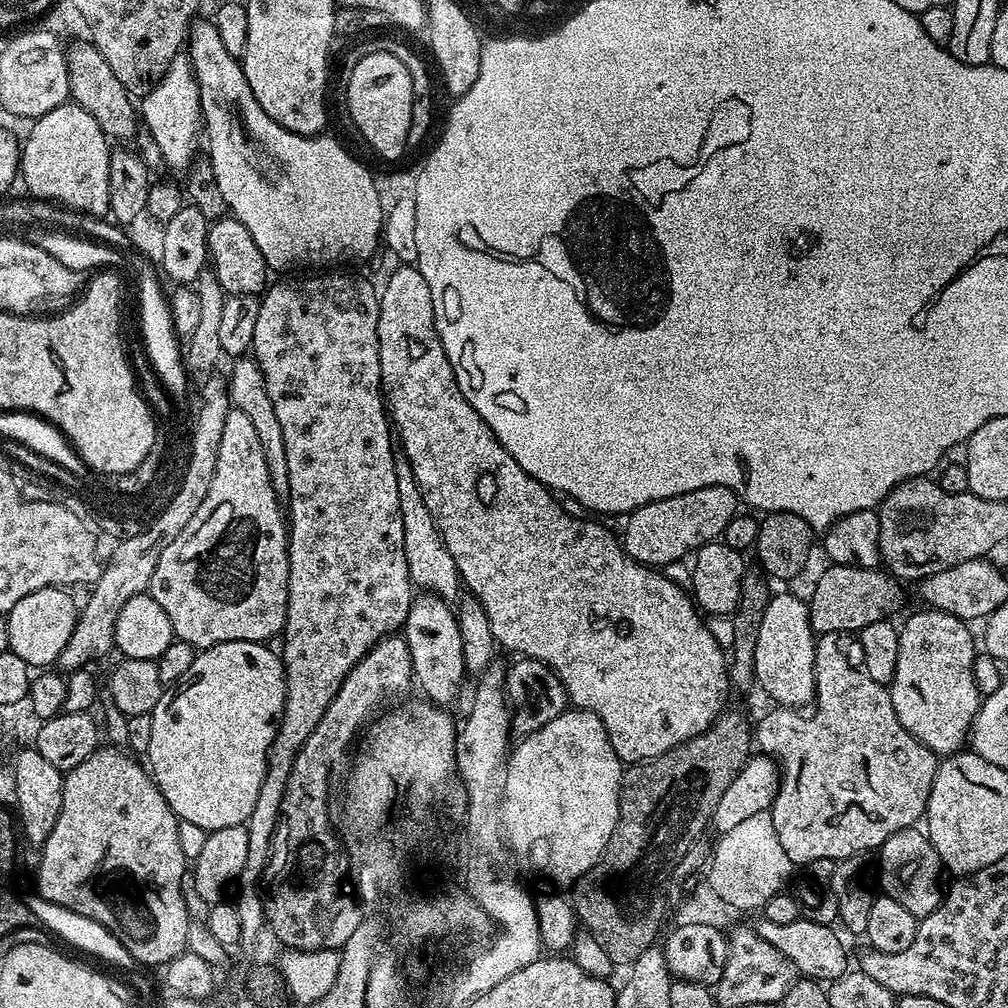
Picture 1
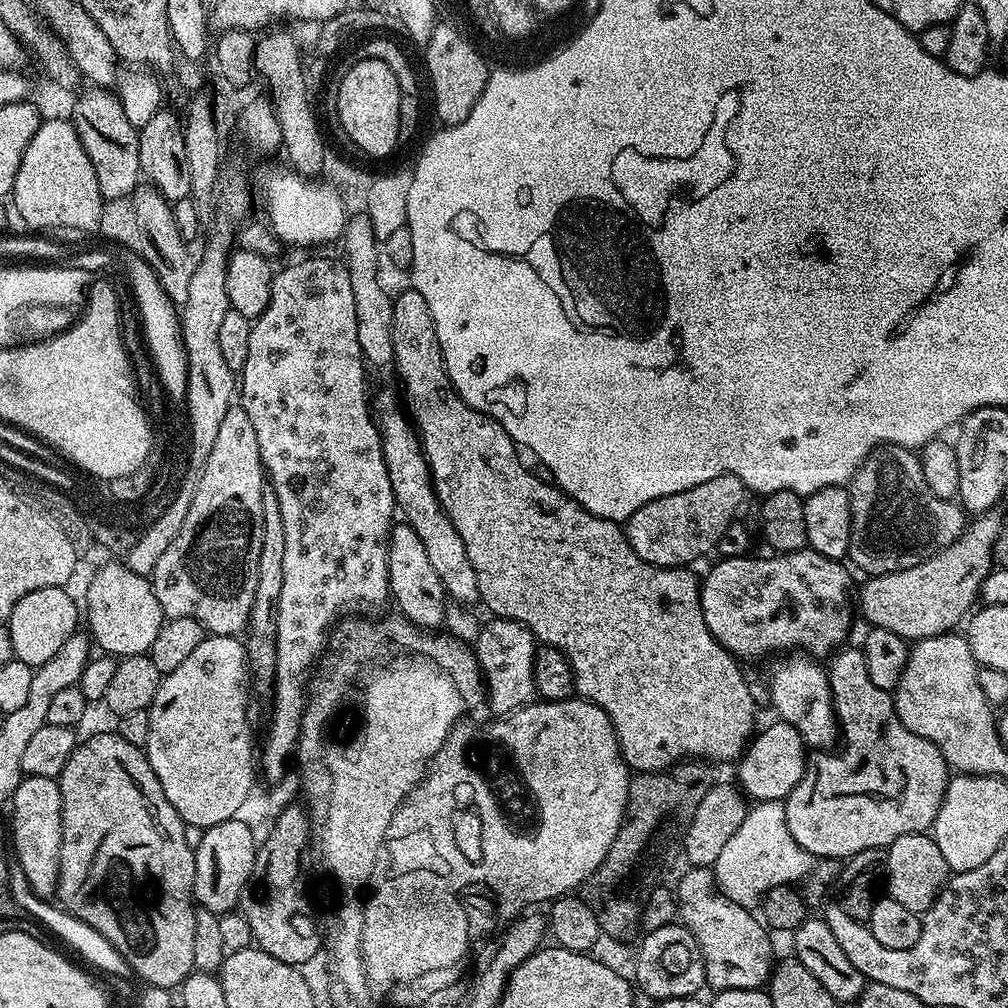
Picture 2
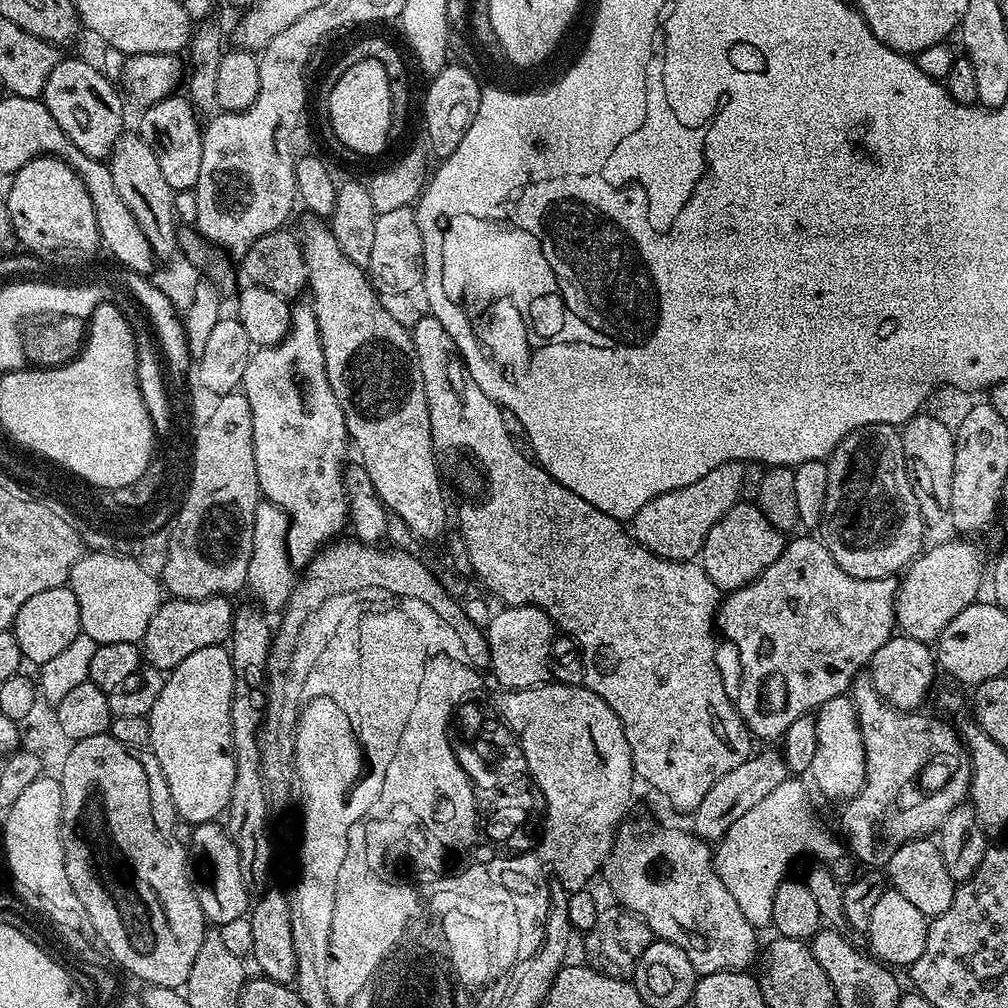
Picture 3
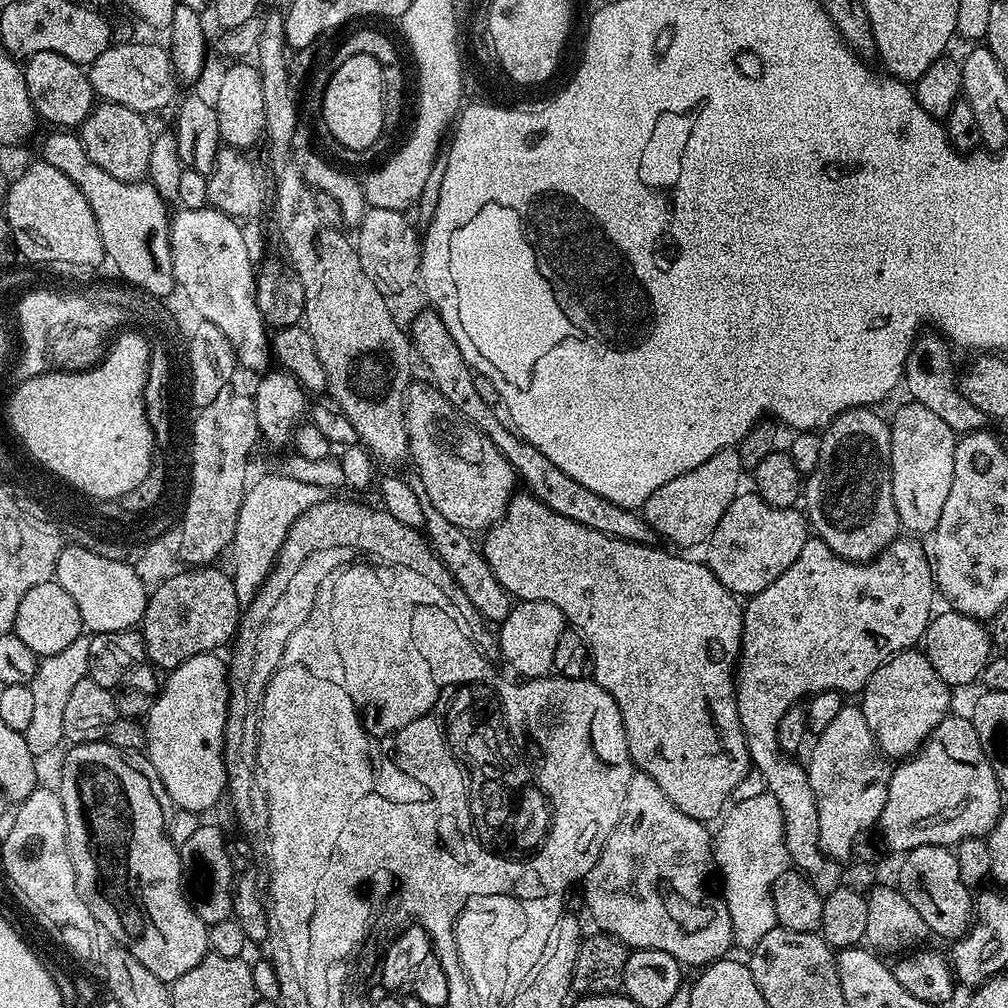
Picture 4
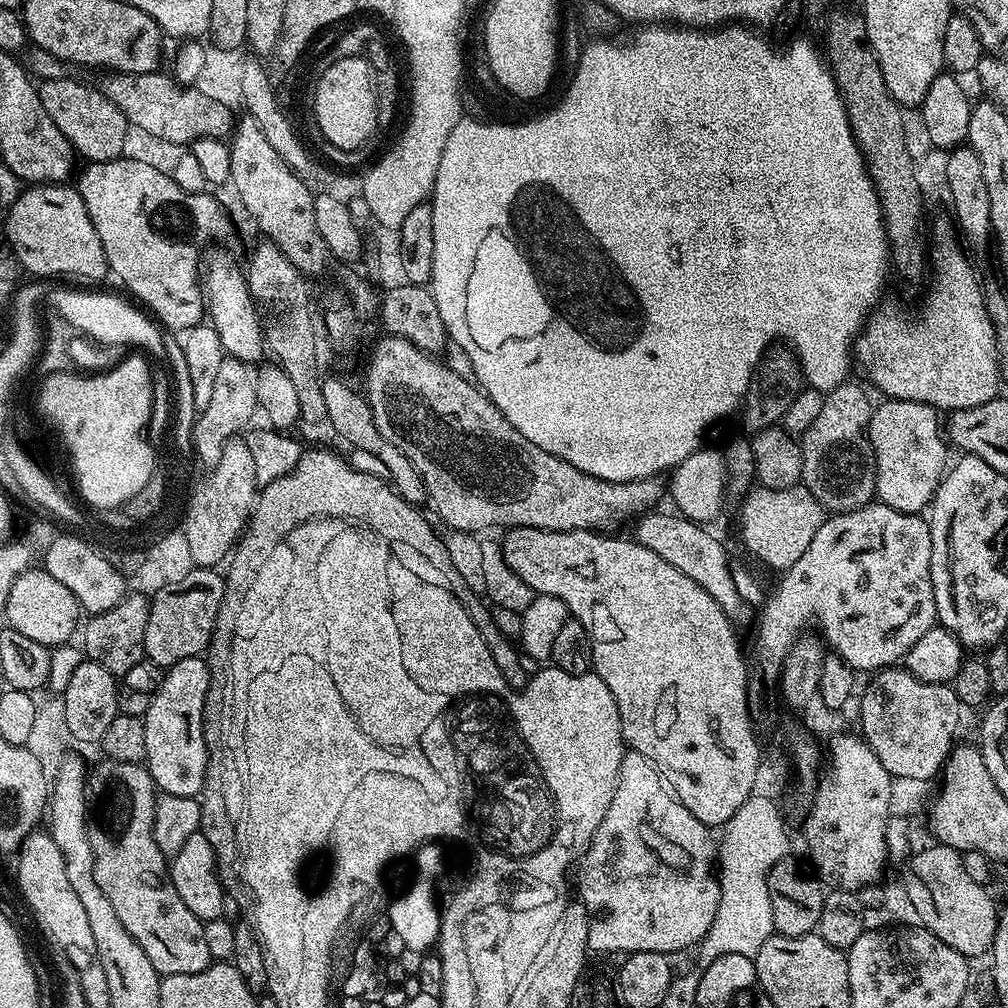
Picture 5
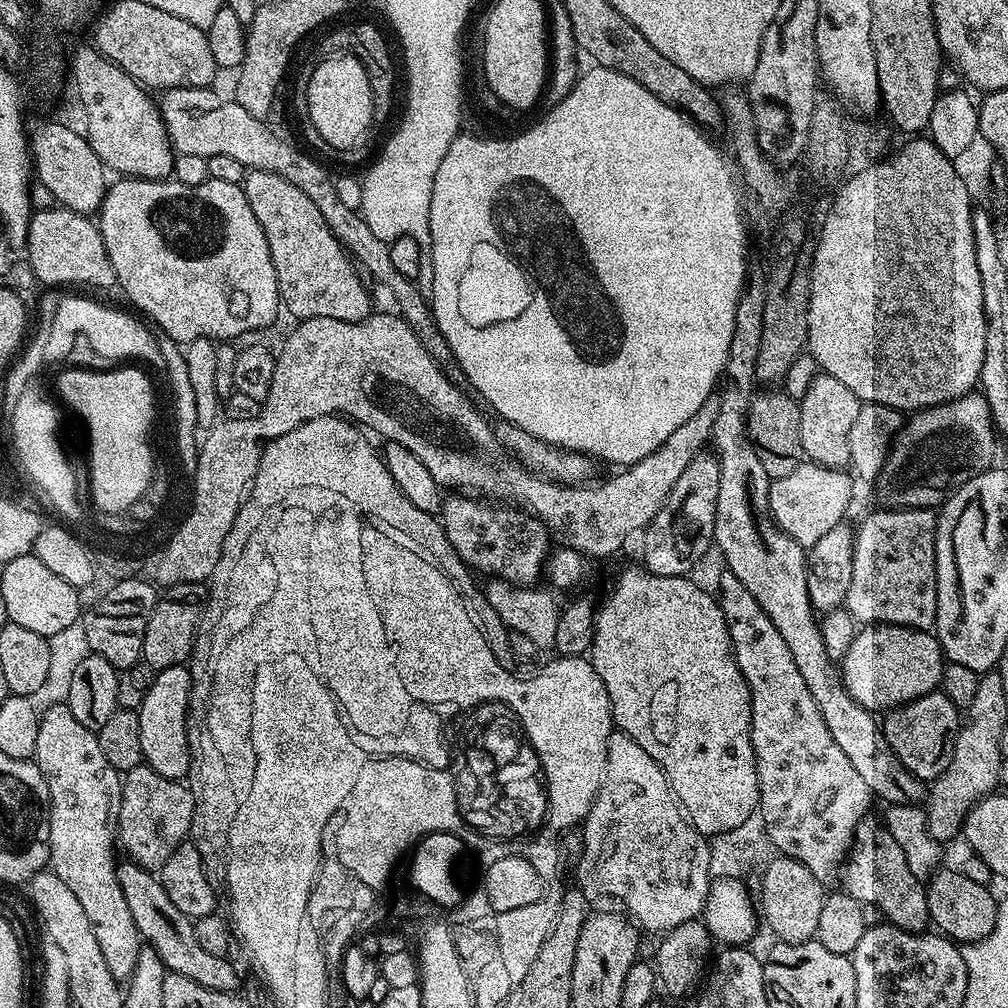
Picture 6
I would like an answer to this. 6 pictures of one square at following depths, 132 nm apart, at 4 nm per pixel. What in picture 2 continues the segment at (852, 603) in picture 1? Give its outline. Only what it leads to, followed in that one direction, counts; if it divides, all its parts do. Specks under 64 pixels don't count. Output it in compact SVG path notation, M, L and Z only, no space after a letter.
M993 510L977 515L973 519L976 521L973 524L971 521L957 540L950 542L950 546L934 553L930 558L918 562L918 566L887 572L881 576L868 576L860 592L858 588L859 615L861 612L869 620L872 628L885 628L909 642L934 638L943 632L952 632L955 624L960 619L963 621L973 611L972 603L977 603L982 582L994 570L996 540L1006 523L1005 517L1000 517L998 513L999 511Z

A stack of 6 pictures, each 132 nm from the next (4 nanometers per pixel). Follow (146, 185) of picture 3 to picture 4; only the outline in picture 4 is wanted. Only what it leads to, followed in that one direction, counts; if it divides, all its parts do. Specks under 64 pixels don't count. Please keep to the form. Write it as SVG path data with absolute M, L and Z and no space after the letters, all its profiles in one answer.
M100 102L92 113L80 123L78 135L90 162L102 166L106 174L119 180L143 181L148 175L153 130L148 129L147 119L126 106Z

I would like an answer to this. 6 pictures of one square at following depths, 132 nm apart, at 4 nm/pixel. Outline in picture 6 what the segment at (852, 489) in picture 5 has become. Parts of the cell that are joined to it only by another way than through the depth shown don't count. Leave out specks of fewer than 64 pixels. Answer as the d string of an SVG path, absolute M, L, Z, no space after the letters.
M817 374L814 382L810 382L810 390L798 402L800 406L800 437L804 456L813 464L821 464L827 468L849 467L850 430L861 406L860 399L838 378Z

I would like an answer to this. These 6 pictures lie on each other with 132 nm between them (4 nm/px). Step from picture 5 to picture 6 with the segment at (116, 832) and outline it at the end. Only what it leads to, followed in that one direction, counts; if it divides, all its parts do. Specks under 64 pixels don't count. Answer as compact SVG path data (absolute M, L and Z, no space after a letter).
M124 862L117 867L116 877L122 886L126 906L134 916L134 926L138 926L140 931L141 941L152 948L158 954L158 958L162 958L168 972L177 972L198 982L198 986L206 986L219 992L236 992L241 987L242 977L236 973L231 959L202 950L202 945L194 935L193 921L189 920L186 914L182 914L182 910L174 906L174 902L170 902L166 890L153 873L147 872L137 864Z

